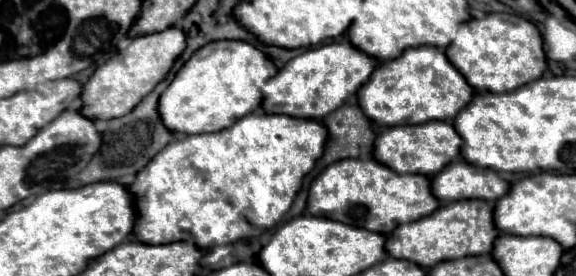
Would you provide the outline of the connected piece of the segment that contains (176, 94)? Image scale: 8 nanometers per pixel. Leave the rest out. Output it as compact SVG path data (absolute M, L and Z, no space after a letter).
M219 40L199 48L175 74L159 100L163 124L171 132L203 134L225 130L239 118L261 108L261 88L277 74L273 58L245 40Z

